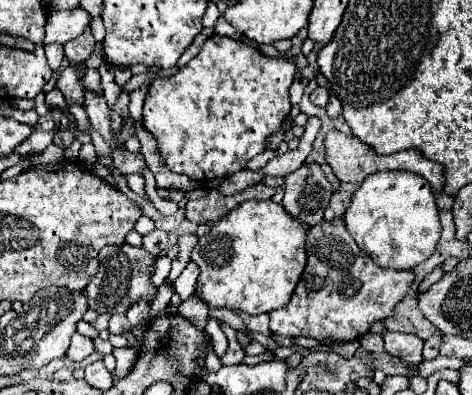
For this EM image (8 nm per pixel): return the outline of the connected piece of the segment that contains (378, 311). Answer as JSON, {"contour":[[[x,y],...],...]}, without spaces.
{"contour":[[[341,221],[335,223],[319,223],[309,229],[307,235],[307,267],[287,303],[283,309],[275,309],[269,313],[271,317],[271,333],[283,335],[283,337],[311,337],[319,343],[329,341],[357,341],[365,333],[371,331],[371,327],[377,321],[383,321],[391,315],[393,307],[407,297],[409,289],[415,283],[413,271],[397,271],[397,269],[383,269],[371,261],[371,257],[355,243],[351,233],[345,229]]]}

